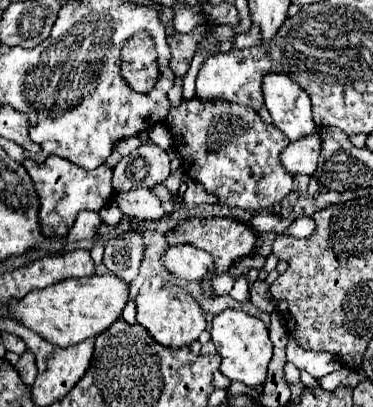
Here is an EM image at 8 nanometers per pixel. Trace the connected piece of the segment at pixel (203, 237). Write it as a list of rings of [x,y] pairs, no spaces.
[[[186,218],[178,224],[178,234],[174,238],[168,238],[168,242],[170,244],[192,244],[192,246],[198,246],[210,252],[214,256],[216,268],[220,272],[226,272],[234,260],[238,260],[240,256],[248,256],[252,252],[256,236],[250,228],[246,228],[240,220],[234,220],[234,218],[208,218],[208,220]]]

